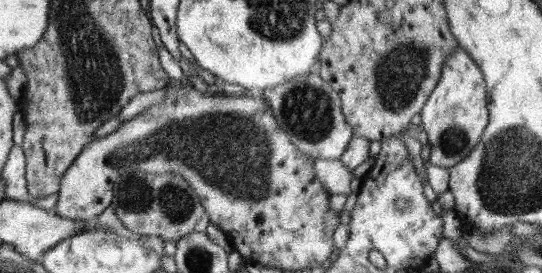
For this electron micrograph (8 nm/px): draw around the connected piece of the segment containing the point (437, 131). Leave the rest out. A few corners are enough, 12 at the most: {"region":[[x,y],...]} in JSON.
{"region":[[461,48],[419,114],[427,164],[453,168],[489,122],[481,70]]}

